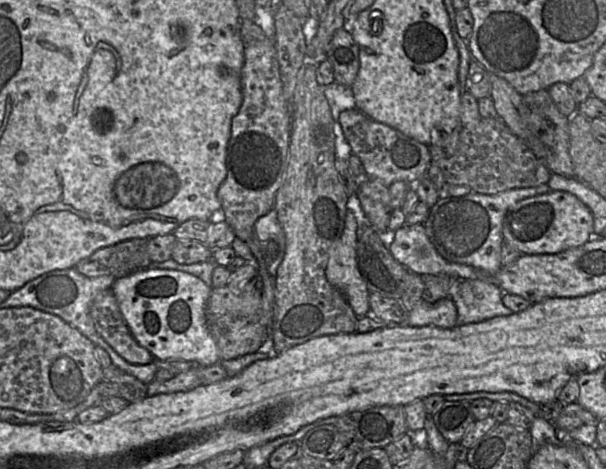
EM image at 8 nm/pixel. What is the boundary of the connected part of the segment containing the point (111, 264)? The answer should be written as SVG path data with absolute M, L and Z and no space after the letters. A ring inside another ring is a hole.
M134 238L96 250L74 268L87 277L111 275L116 279L149 268L148 239Z

